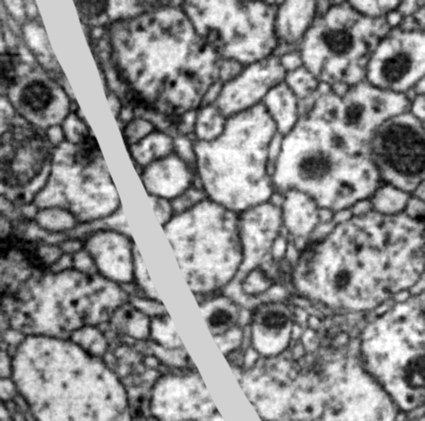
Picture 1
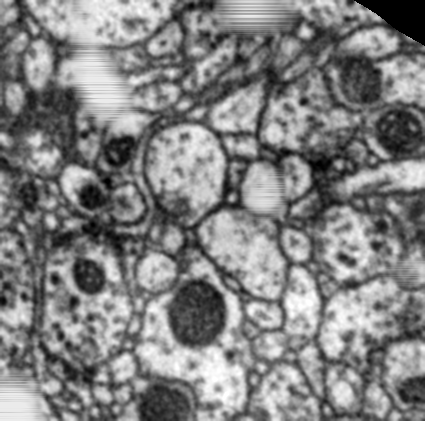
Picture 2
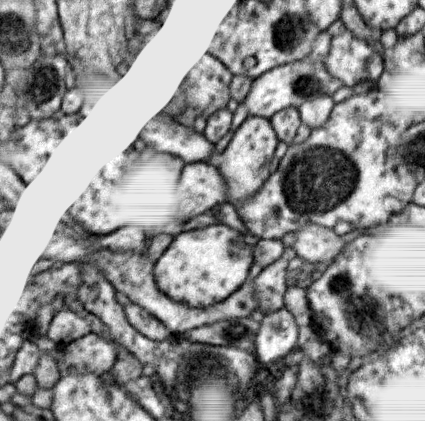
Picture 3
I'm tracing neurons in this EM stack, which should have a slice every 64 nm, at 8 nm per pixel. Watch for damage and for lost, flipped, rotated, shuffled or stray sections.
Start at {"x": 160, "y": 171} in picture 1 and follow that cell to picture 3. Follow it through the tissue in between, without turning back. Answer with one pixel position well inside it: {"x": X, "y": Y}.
{"x": 198, "y": 189}

